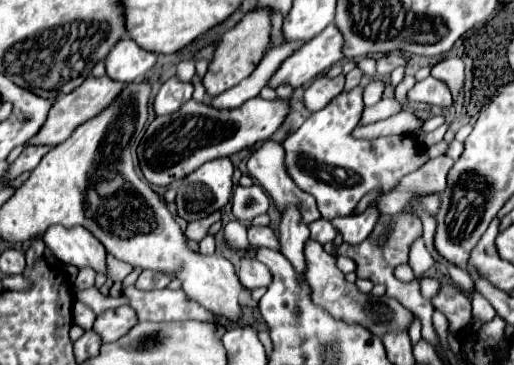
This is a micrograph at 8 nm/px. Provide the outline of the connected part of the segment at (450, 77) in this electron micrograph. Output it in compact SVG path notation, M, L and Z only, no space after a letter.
M447 57L441 59L433 69L431 75L443 83L447 83L451 95L453 95L453 105L457 105L461 89L465 85L465 63L459 57Z

